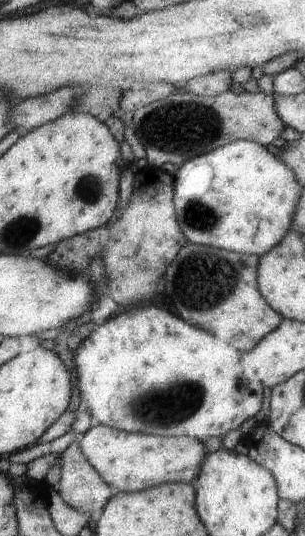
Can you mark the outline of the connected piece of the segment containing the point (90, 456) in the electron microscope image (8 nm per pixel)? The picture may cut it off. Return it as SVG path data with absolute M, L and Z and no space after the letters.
M95 422L80 436L84 457L97 469L108 485L120 492L141 492L151 487L176 483L190 484L204 459L204 443L190 436L151 436L117 430Z

